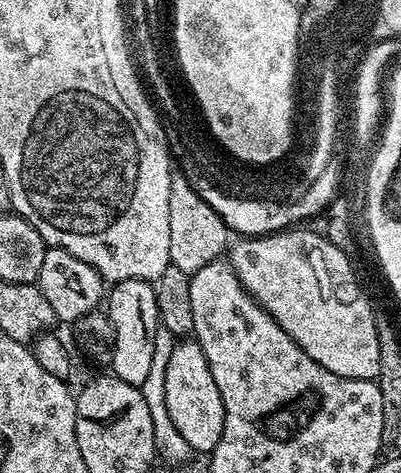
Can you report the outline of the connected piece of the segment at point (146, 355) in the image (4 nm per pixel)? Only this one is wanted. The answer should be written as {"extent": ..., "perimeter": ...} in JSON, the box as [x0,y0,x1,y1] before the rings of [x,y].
{"extent":[107,279,161,387],"perimeter":[[[139,279],[118,281],[108,290],[107,305],[108,301],[107,316],[113,325],[112,376],[123,379],[123,383],[140,387],[151,371],[151,359],[155,359],[155,331],[161,326],[155,288],[150,282]]]}

